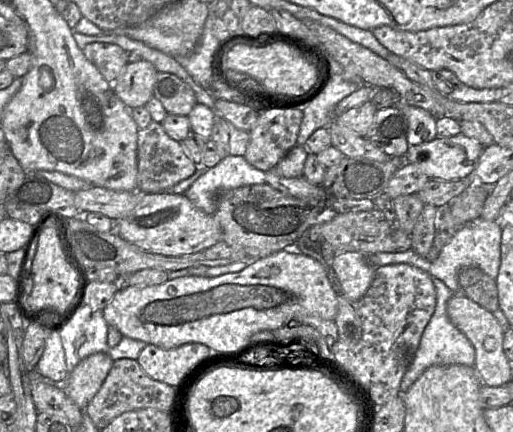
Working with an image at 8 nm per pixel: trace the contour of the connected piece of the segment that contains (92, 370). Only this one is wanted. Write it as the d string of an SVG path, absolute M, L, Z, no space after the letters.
M107 353L83 359L63 382L63 390L81 409L86 409L109 374L114 360Z

